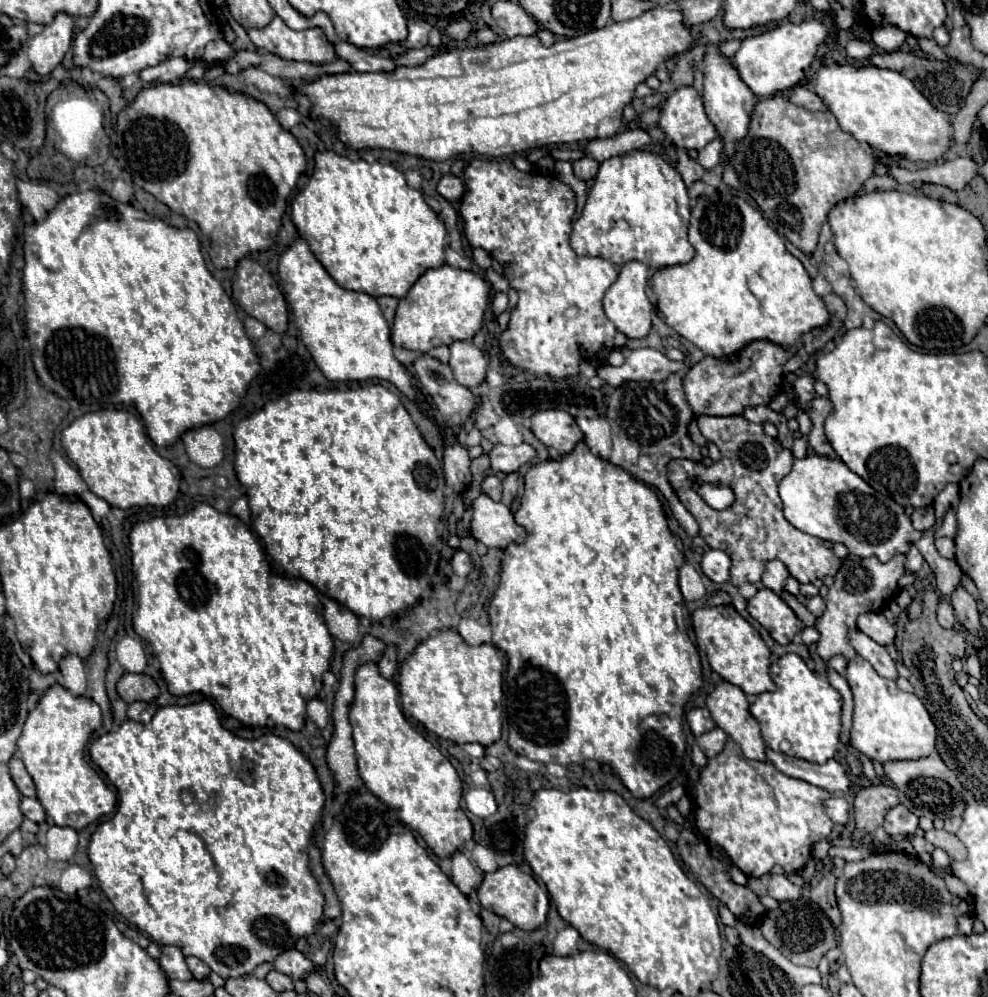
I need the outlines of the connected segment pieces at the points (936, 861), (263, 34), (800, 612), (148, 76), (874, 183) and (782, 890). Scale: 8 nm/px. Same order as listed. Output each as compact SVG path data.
M936 848L936 850L932 852L932 866L934 866L936 870L946 872L946 870L950 868L950 864L952 864L952 858L950 858L942 848Z
M278 16L266 28L248 30L250 40L256 48L276 54L284 60L308 62L308 64L330 64L336 60L334 46L328 42L320 28L292 30Z
M784 592L784 594L782 594L782 598L786 600L786 604L794 610L794 614L796 614L796 616L806 624L806 626L812 626L812 624L816 622L816 618L814 618L814 616L812 616L812 614L810 614L810 612L808 612L808 610L806 610L806 608L804 608L804 606L802 606L794 596L792 596L792 594Z
M170 58L160 62L158 66L152 68L144 68L140 70L140 80L150 82L150 84L170 84L170 82L178 82L182 80L184 72L192 66L192 62L188 62L186 58Z
M886 174L886 176L870 176L870 178L864 182L864 186L860 188L858 196L868 194L868 192L874 192L874 190L894 190L896 186L898 186L896 180L890 178L888 174Z
M774 874L770 878L770 886L768 886L768 894L776 900L798 900L802 894L802 886L794 884L792 880L788 880L786 876Z

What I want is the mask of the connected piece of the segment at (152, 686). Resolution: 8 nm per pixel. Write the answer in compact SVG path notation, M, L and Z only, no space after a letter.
M124 674L118 680L118 694L124 702L132 704L132 702L150 702L158 696L158 686L156 682L146 676L146 674Z

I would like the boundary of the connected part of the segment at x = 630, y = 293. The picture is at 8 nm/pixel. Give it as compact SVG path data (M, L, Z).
M632 260L622 266L618 280L608 288L608 292L604 296L604 312L606 312L608 320L616 326L618 332L622 332L628 338L646 338L652 328L652 304L644 292L648 276L650 276L648 266Z

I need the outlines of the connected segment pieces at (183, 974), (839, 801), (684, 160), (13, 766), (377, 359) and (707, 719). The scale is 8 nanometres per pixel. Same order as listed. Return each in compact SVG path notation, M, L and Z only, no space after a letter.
M160 946L160 950L162 950L162 956L158 962L160 962L160 968L166 974L166 978L170 978L170 980L190 980L192 978L180 948Z
M832 796L824 802L826 816L836 822L836 824L846 824L848 822L848 802L842 796Z
M675 147L675 149L677 154L676 170L680 172L684 184L690 188L694 182L698 182L702 178L704 168L696 160L692 160L686 150L678 147Z
M16 756L10 760L10 776L12 776L12 780L14 780L14 784L16 784L16 788L20 790L22 796L30 796L30 798L36 796L34 782L32 782L32 778L28 776L28 772L26 772L22 760L16 758Z
M304 240L292 244L280 256L278 276L294 322L300 330L300 338L330 382L378 378L392 382L410 400L416 396L416 392L412 392L410 374L392 352L390 326L372 296L342 290L314 258Z
M692 708L688 714L686 714L686 720L690 724L690 730L696 738L700 738L704 732L710 732L712 728L716 728L708 708Z

